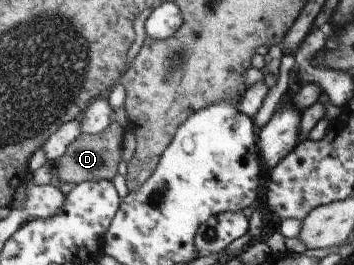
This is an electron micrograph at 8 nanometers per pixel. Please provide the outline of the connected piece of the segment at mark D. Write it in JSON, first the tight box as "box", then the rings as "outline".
{"box":[54,121,125,183],"outline":[[[111,121],[110,125],[100,133],[88,136],[78,136],[66,151],[56,160],[54,175],[60,183],[82,183],[86,181],[110,181],[116,172],[116,165],[121,161],[122,137],[125,130],[118,123]]]}

